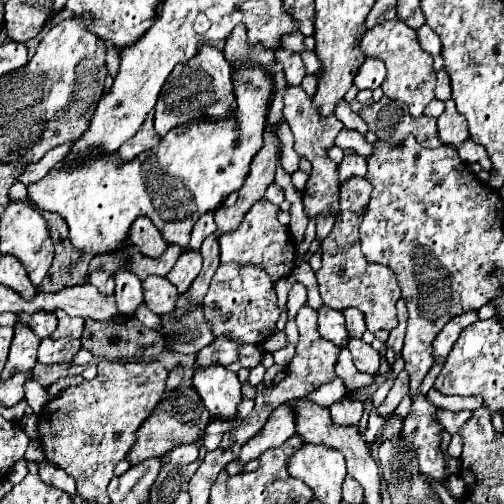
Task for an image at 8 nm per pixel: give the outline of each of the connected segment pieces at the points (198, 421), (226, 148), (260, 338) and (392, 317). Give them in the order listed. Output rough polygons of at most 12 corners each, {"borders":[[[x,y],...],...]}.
{"borders":[[[194,387],[166,393],[136,431],[130,465],[194,443],[210,421]],[[234,67],[234,115],[132,161],[88,151],[30,183],[84,253],[140,215],[186,247],[262,149],[272,75]],[[220,265],[204,297],[216,337],[264,343],[280,317],[262,267]],[[372,185],[340,187],[342,213],[322,241],[324,305],[364,313],[368,331],[398,327],[394,271],[368,263],[358,227]]]}

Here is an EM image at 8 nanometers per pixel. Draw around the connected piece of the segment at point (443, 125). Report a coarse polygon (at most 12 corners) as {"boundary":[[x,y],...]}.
{"boundary":[[452,99],[438,117],[444,145],[458,149],[470,137],[468,123]]}

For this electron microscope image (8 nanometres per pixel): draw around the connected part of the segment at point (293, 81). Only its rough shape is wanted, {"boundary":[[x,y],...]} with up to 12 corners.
{"boundary":[[280,49],[276,59],[284,67],[288,85],[306,77],[302,57]]}

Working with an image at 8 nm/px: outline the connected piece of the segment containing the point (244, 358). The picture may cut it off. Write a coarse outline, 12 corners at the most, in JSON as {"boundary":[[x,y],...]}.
{"boundary":[[242,345],[240,365],[252,369],[260,365],[262,345]]}

